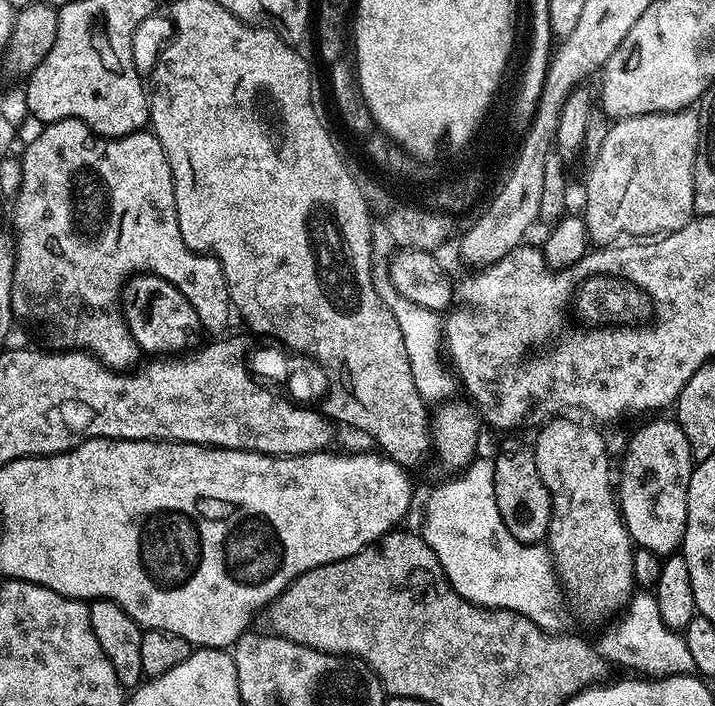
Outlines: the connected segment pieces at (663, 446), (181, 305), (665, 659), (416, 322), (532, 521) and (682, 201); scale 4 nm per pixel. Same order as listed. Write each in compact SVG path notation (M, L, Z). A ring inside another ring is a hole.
M675 419L652 420L629 438L620 464L618 460L618 503L636 548L645 548L663 558L683 545L693 467L690 442L686 442L686 434L682 434Z
M137 274L131 277L120 294L120 312L134 342L144 354L179 353L184 350L179 348L188 344L188 332L201 331L200 319L194 306L190 306L187 298L161 276Z
M637 591L616 618L601 634L600 641L594 644L596 651L609 665L621 664L624 668L634 668L638 671L635 673L650 678L686 676L696 672L694 658L686 647L683 635L677 634L666 626L666 622L662 622L662 614L658 614L658 602L651 591Z
M381 254L381 255L375 257L375 260L374 260L375 267L377 269L380 269L380 271L377 271L376 273L373 273L373 276L372 276L372 281L374 282L374 290L378 290L378 298L382 298L382 302L390 310L390 314L394 314L395 320L398 321L398 330L402 330L402 342L406 346L406 358L410 358L410 370L412 372L414 372L414 374L415 374L415 385L418 386L418 388L420 389L420 393L422 394L424 400L429 405L435 406L435 404L442 403L443 400L450 399L451 396L455 394L456 388L457 388L457 392L458 392L457 383L454 380L453 380L453 382L450 381L450 380L447 380L447 378L444 377L443 370L440 369L439 356L442 356L442 316L441 316L441 313L435 312L434 310L430 310L426 306L418 306L414 302L410 302L410 298L402 298L402 294L398 294L398 290L394 290L394 284L392 282L390 282L388 272L386 270L384 270L384 269L387 269L387 267L388 267L388 261L389 261L389 257L387 255L384 255L384 254Z
M504 440L500 449L494 453L494 502L498 502L498 514L506 522L506 530L523 544L539 544L547 537L550 518L552 517L552 499L538 474L536 450L531 443L524 440Z
M691 107L679 112L655 112L617 120L609 127L596 160L591 161L588 185L584 188L582 215L593 245L608 246L619 241L623 232L649 232L649 237L677 232L686 226L694 213L694 162L698 150L699 111Z

